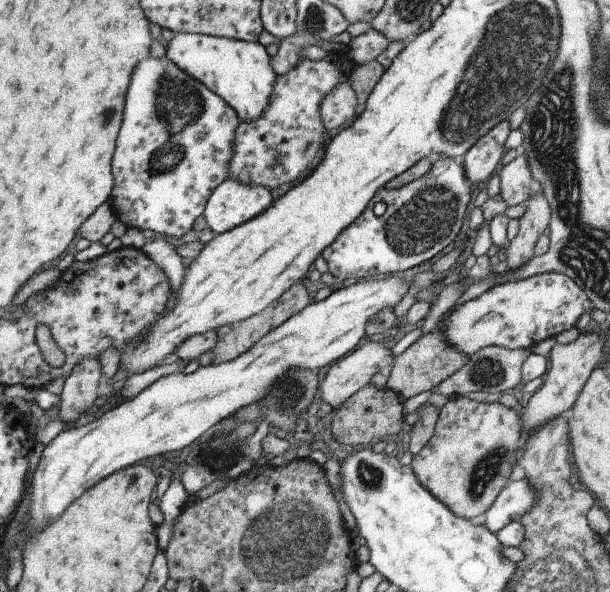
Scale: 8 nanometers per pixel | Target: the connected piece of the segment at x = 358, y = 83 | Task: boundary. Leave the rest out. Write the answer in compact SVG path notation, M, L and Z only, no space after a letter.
M377 60L369 61L353 68L349 83L353 87L358 100L356 108L358 113L364 110L371 91L385 71L383 65L379 64Z

